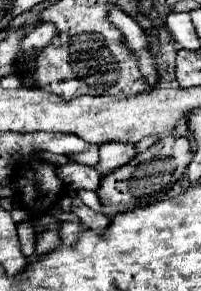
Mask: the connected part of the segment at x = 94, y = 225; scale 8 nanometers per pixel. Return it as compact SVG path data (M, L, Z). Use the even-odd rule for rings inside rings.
M76 197L74 201L72 201L72 211L80 217L80 221L88 227L88 229L92 229L94 233L102 233L106 227L108 227L108 217L106 215L102 215L102 213L98 213L98 211L92 211L90 207L86 207L82 201L80 201L80 197Z

